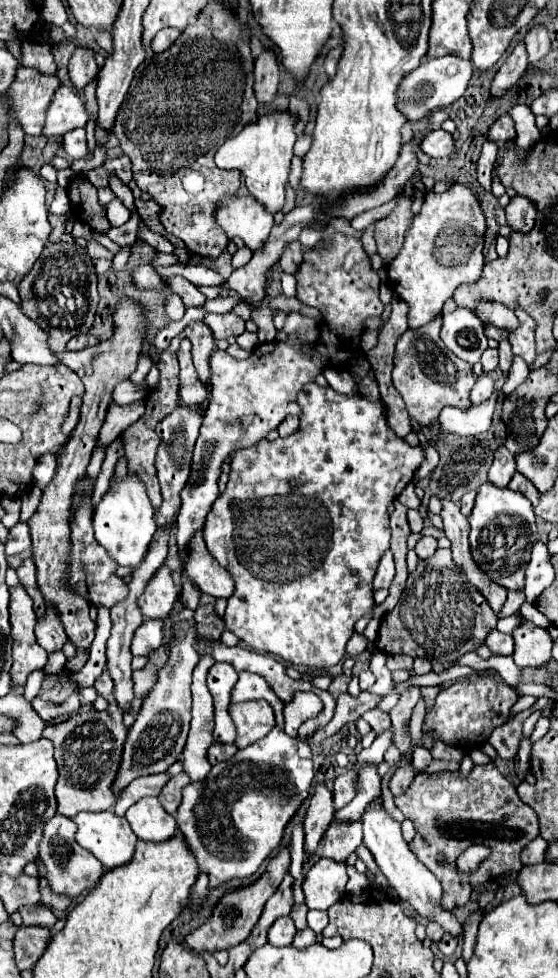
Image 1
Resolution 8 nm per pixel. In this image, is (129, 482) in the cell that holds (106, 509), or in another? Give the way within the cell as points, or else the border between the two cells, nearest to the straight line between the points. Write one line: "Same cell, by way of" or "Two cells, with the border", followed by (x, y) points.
Same cell, by way of (121, 498)

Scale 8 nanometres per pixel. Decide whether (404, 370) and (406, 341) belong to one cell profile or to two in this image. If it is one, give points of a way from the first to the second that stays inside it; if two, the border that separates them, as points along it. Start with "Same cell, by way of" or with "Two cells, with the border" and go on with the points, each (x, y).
Same cell, by way of (400, 356)

